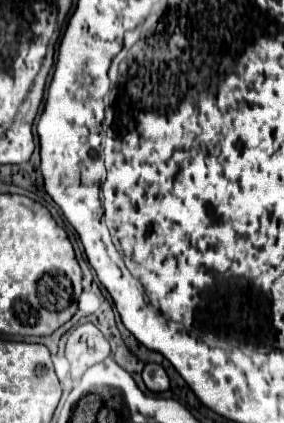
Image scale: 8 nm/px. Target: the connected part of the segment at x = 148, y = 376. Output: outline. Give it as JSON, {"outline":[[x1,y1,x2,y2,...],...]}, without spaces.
{"outline":[[145,364,143,370,143,382,151,392,165,392,169,388,169,378,163,366,159,364]]}

